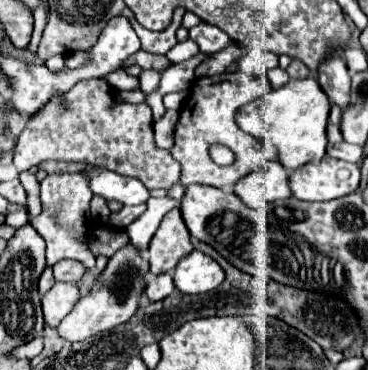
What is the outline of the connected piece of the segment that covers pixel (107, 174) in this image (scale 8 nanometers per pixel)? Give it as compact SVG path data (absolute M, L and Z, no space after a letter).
M89 168L89 186L93 194L105 200L119 200L123 204L143 204L149 200L149 190L137 178L127 178L103 168Z

